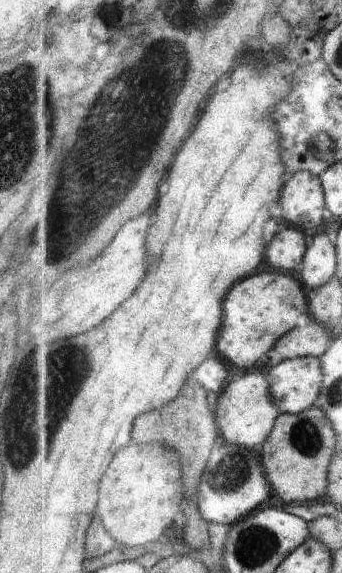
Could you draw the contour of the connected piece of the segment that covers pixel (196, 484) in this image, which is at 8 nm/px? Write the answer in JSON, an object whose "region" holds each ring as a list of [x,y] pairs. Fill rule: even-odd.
{"region":[[[187,383],[187,389],[179,395],[179,401],[167,405],[167,409],[159,409],[153,413],[147,413],[139,417],[135,425],[135,441],[137,443],[163,443],[165,447],[175,447],[183,457],[183,477],[185,477],[185,491],[191,497],[199,493],[202,483],[201,475],[207,469],[207,463],[211,459],[215,441],[219,439],[219,427],[215,413],[207,405],[207,391],[205,387],[195,383]]]}

